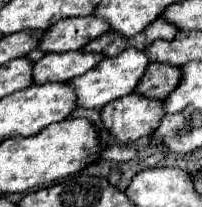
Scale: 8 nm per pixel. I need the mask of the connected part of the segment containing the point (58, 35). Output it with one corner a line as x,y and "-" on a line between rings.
79,16
53,24
39,40
39,48
45,52
69,52
81,50
89,40
109,32
109,26
97,16

